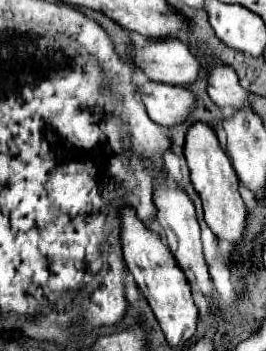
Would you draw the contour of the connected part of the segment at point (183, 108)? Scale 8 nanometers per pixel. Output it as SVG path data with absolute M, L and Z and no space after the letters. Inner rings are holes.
M145 82L137 86L137 96L147 108L149 118L159 126L175 126L183 122L195 108L195 96L183 86L163 82Z

